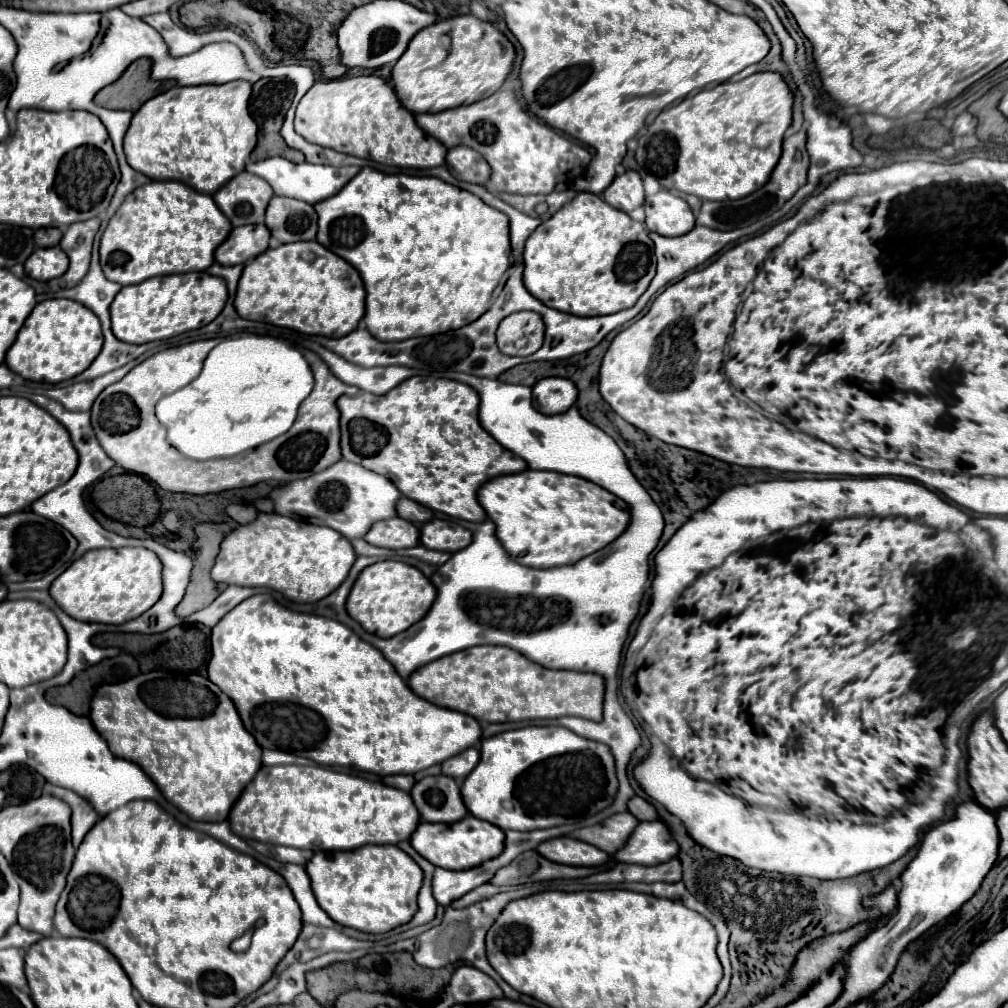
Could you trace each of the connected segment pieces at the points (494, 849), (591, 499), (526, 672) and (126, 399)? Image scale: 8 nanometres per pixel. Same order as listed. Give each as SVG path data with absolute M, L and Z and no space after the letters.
M468 814L466 818L462 818L460 822L454 822L454 824L420 822L418 828L414 830L414 834L410 836L410 844L412 844L412 848L418 850L418 854L422 858L432 862L434 866L450 868L450 870L464 870L464 868L474 868L486 860L496 858L504 848L504 830Z
M524 470L520 474L508 474L492 478L478 490L478 502L486 510L488 518L496 524L496 536L506 548L506 552L522 566L532 568L552 568L574 564L588 554L594 554L614 542L628 526L630 512L628 504L618 496L610 494L602 486L560 472L538 472L538 470Z
M476 646L444 656L408 678L408 686L430 704L458 710L478 722L520 722L578 716L602 720L604 680L598 674L548 670L506 646Z
M210 338L162 350L146 358L138 366L134 366L120 382L108 386L108 390L104 390L100 398L96 398L92 406L92 428L96 432L100 446L116 464L136 474L144 474L168 492L182 492L184 488L200 488L202 492L186 492L186 494L212 494L212 492L254 486L266 480L292 482L308 478L342 460L340 426L338 426L340 412L336 408L336 400L342 394L358 394L360 390L356 386L340 382L320 360L320 356L306 348L300 348L300 352L312 366L314 390L300 404L300 414L292 424L292 430L288 430L288 434L282 434L280 438L274 438L272 442L266 442L264 446L258 446L248 454L238 454L236 458L216 458L208 462L188 460L176 448L172 448L166 440L164 426L160 426L154 414L154 406L162 396L172 394L172 390L178 390L180 386L186 386L192 378L196 378L196 374L200 374L202 370L204 358L220 340L222 338Z

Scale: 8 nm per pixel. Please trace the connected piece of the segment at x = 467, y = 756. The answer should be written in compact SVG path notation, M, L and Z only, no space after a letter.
M472 746L464 750L464 754L456 754L456 758L448 758L448 762L442 762L442 774L462 780L472 772L478 760L480 760L480 752L476 746Z

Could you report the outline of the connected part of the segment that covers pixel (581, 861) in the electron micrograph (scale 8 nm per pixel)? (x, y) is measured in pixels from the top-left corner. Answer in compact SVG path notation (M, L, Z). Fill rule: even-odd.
M564 836L546 840L536 850L550 862L566 864L566 866L596 868L596 866L604 866L604 862L608 862L610 858L610 854L604 854L592 844L586 844L574 838L564 838Z

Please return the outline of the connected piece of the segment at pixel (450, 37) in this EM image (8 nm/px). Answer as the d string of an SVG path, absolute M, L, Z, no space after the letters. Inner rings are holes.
M472 14L454 16L454 18L438 20L432 26L426 26L410 40L406 52L392 68L392 84L402 106L412 114L442 112L442 110L480 102L492 96L492 92L498 92L512 70L512 62L514 62L512 42L502 32L498 32L490 22L482 22Z

